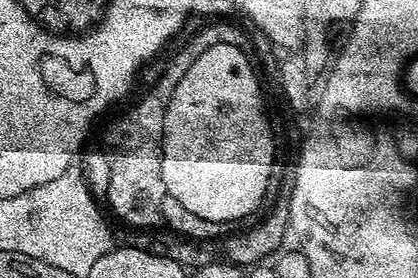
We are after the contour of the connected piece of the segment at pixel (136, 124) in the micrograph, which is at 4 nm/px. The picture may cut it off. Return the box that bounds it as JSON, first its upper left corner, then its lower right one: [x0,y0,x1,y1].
[102,73,175,228]

